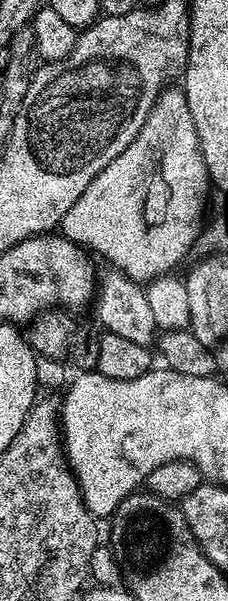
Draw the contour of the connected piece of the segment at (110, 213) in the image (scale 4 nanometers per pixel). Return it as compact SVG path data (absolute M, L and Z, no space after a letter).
M176 85L165 86L150 109L142 129L130 145L74 201L74 205L62 217L58 231L65 239L89 252L101 255L128 279L144 285L160 275L169 274L175 263L184 259L187 251L193 250L198 234L196 222L204 211L204 194L210 191L208 170L200 152L198 133L194 129L194 117L190 117L190 105L183 90Z

